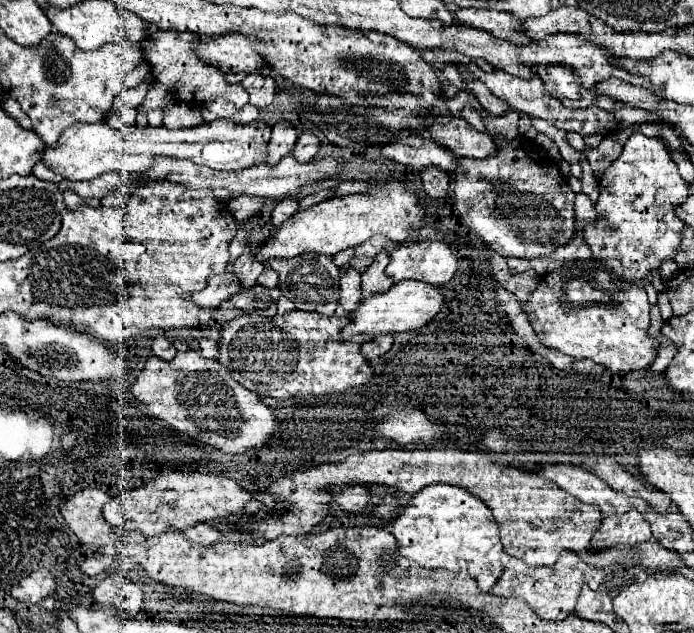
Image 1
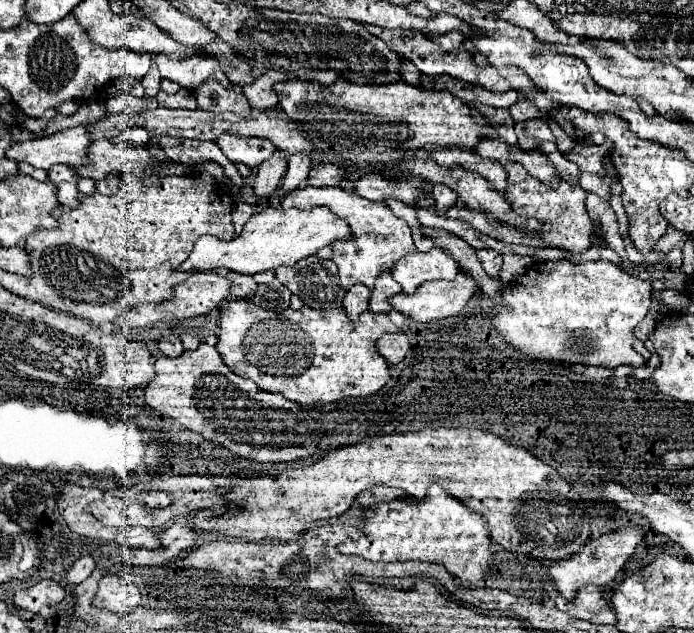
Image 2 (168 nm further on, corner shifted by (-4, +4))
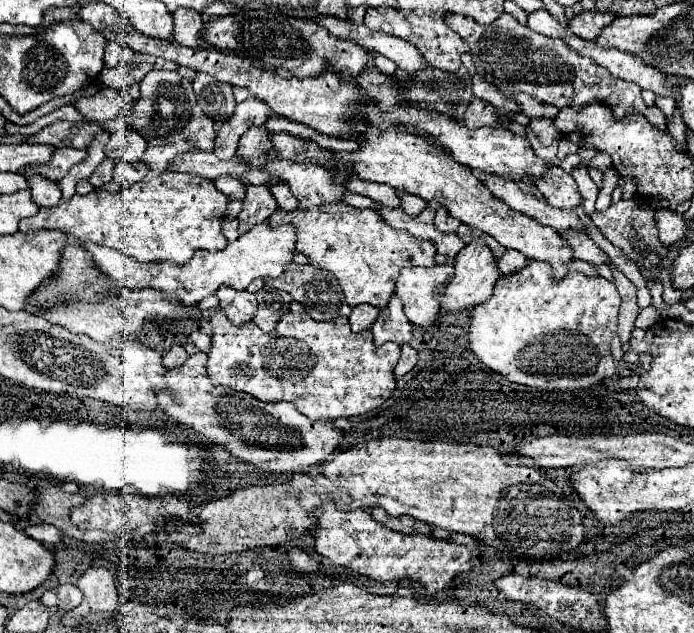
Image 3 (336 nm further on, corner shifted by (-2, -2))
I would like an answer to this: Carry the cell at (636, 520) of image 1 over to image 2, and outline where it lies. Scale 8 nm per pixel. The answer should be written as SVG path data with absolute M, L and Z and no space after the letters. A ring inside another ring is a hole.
M628 526L628 528L622 528L620 532L604 534L598 540L590 540L586 546L582 546L580 552L572 554L568 560L554 562L548 568L548 574L550 574L552 582L556 584L556 590L560 592L560 596L564 596L566 600L572 600L582 586L588 586L588 584L606 586L606 584L610 584L614 580L616 572L634 554L634 550L640 542L642 542L642 530L636 526Z

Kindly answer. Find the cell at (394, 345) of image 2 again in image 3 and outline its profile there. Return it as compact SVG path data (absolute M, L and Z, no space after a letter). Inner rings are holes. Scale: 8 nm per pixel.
M404 344L404 346L402 346L400 360L398 360L396 368L394 368L394 374L396 374L396 378L400 378L400 376L404 376L406 372L410 372L410 370L416 366L416 362L418 362L416 350L414 350L410 344Z

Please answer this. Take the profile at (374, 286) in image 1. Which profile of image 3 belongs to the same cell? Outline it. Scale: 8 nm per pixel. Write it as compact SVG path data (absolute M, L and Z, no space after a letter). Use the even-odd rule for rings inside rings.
M392 296L386 308L380 310L374 326L372 326L374 342L380 346L384 342L398 342L406 344L412 338L412 324L402 312L402 300L398 296Z

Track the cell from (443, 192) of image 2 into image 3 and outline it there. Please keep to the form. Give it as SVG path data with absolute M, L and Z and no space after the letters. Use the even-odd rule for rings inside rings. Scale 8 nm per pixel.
M438 206L436 218L434 218L434 226L436 226L440 232L456 232L460 224L462 224L462 222L456 220L454 216L450 216L450 212L448 212L444 206Z

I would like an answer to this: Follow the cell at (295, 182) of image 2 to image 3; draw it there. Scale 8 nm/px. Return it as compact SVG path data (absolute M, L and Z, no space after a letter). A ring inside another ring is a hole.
M286 182L274 184L274 186L270 188L270 192L274 194L274 198L276 198L276 202L278 202L278 208L282 208L282 210L292 210L292 208L298 206L298 200L292 196L292 192L290 192L290 188L288 188Z

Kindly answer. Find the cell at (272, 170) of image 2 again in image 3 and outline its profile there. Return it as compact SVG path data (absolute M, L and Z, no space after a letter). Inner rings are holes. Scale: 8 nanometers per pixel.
M250 184L246 188L246 198L244 198L244 208L238 216L238 220L248 222L248 224L260 224L268 220L268 216L276 210L276 200L270 192L268 184Z

